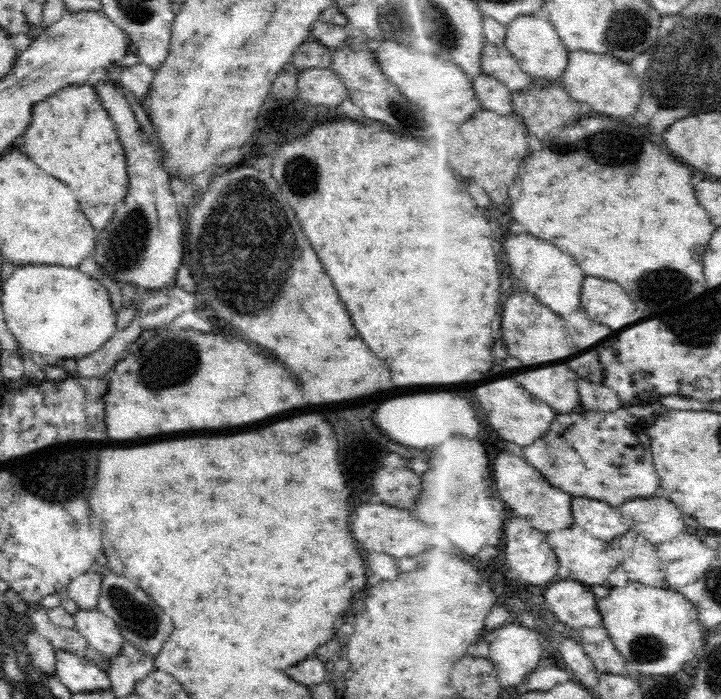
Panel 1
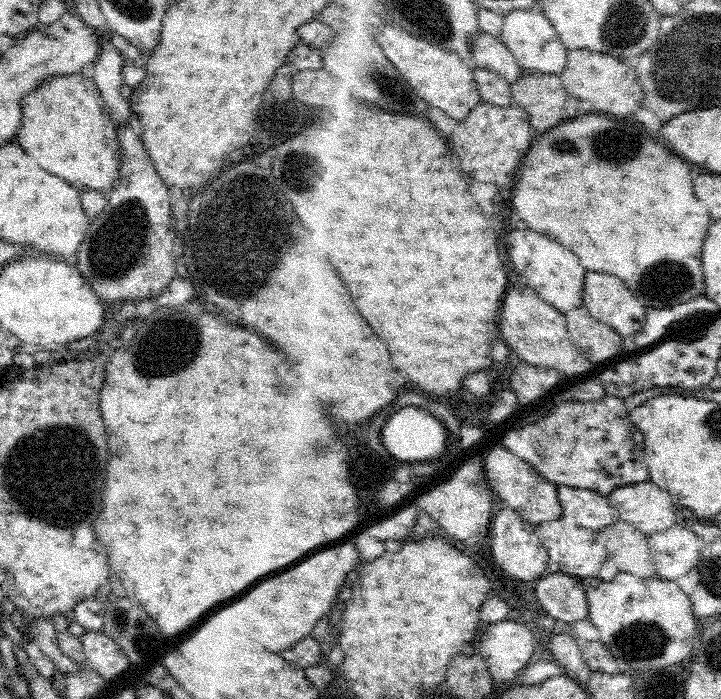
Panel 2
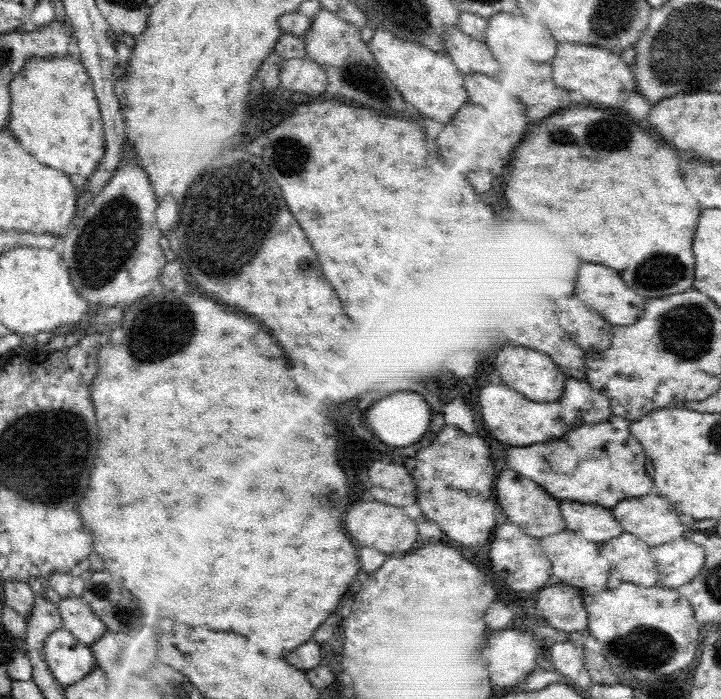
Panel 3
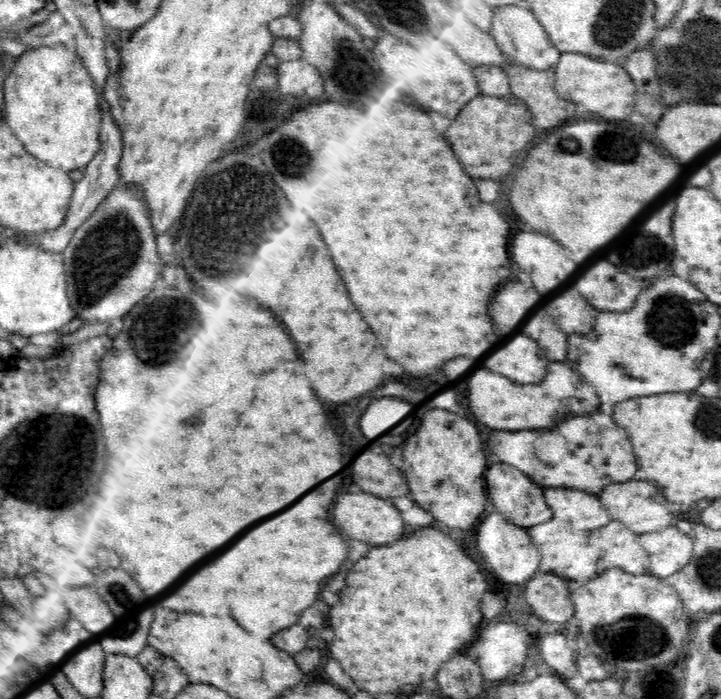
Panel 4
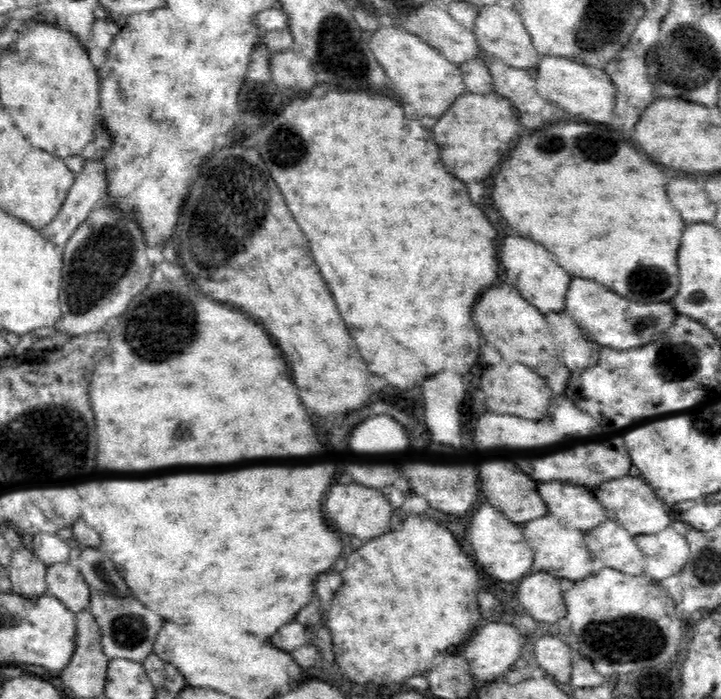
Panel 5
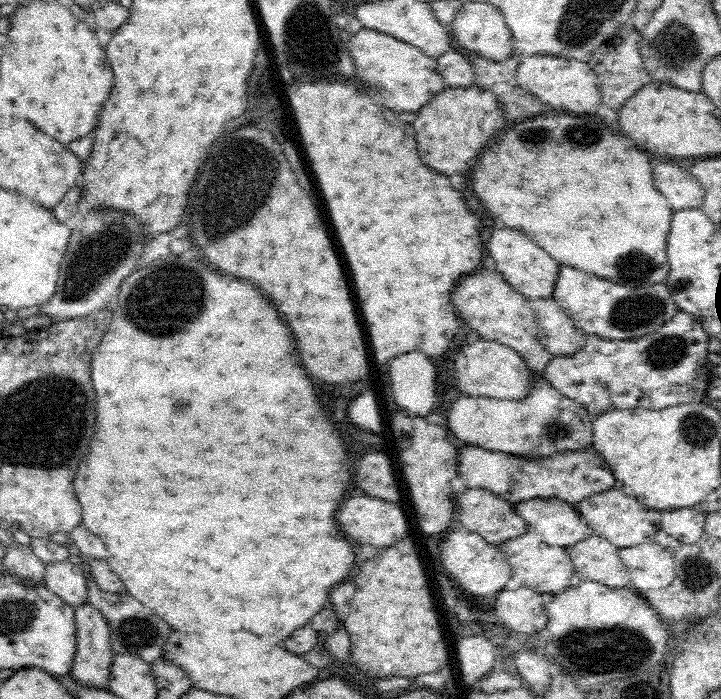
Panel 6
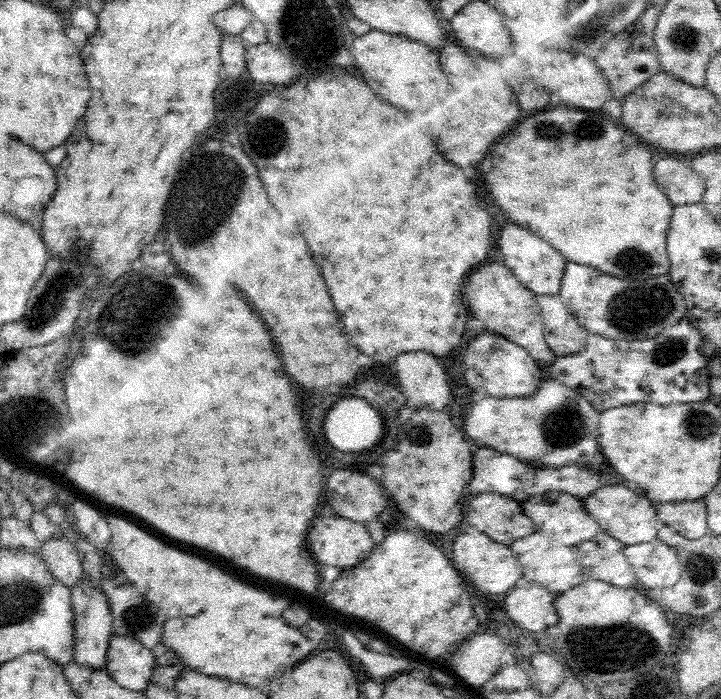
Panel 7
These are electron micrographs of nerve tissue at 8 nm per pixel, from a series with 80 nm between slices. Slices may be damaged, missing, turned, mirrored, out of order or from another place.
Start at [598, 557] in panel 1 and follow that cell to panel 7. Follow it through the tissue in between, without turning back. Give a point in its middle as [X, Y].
[544, 562]

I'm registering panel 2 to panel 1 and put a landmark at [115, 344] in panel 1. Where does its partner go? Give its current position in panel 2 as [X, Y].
[114, 339]

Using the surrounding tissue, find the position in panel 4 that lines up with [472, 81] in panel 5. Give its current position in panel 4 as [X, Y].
[482, 79]

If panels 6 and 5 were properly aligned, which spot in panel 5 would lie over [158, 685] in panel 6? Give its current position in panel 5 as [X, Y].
[148, 680]

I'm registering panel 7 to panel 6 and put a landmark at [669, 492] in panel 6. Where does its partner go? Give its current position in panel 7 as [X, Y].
[680, 491]

